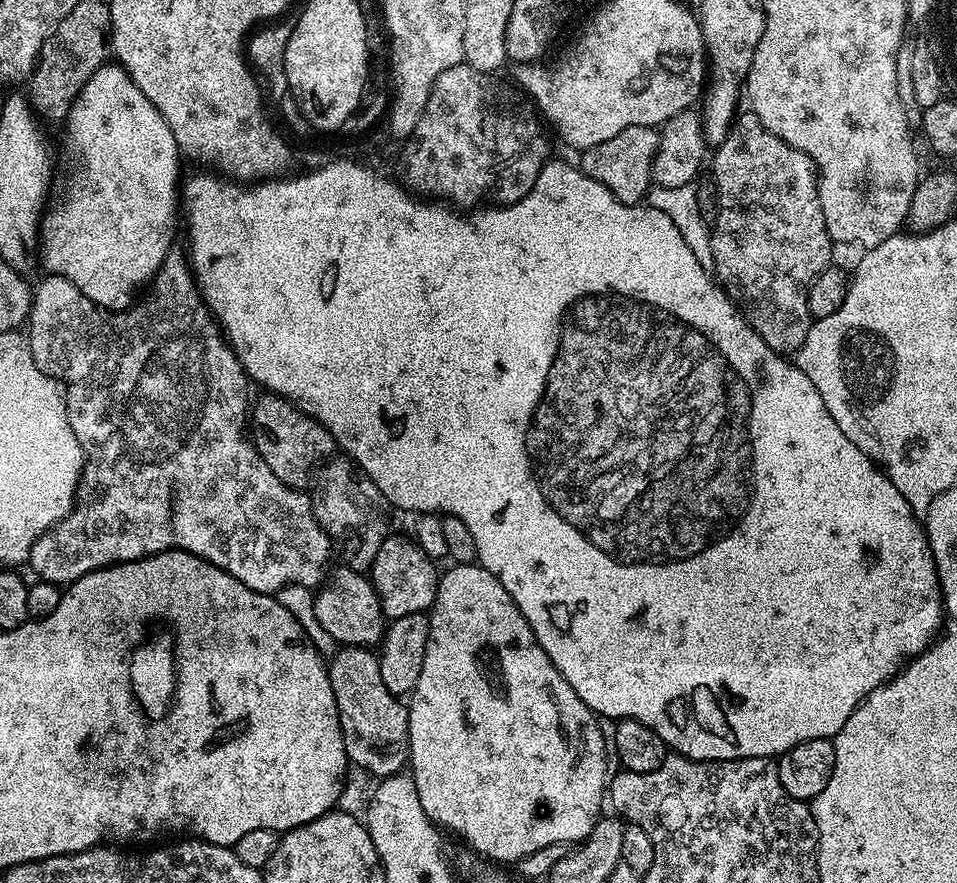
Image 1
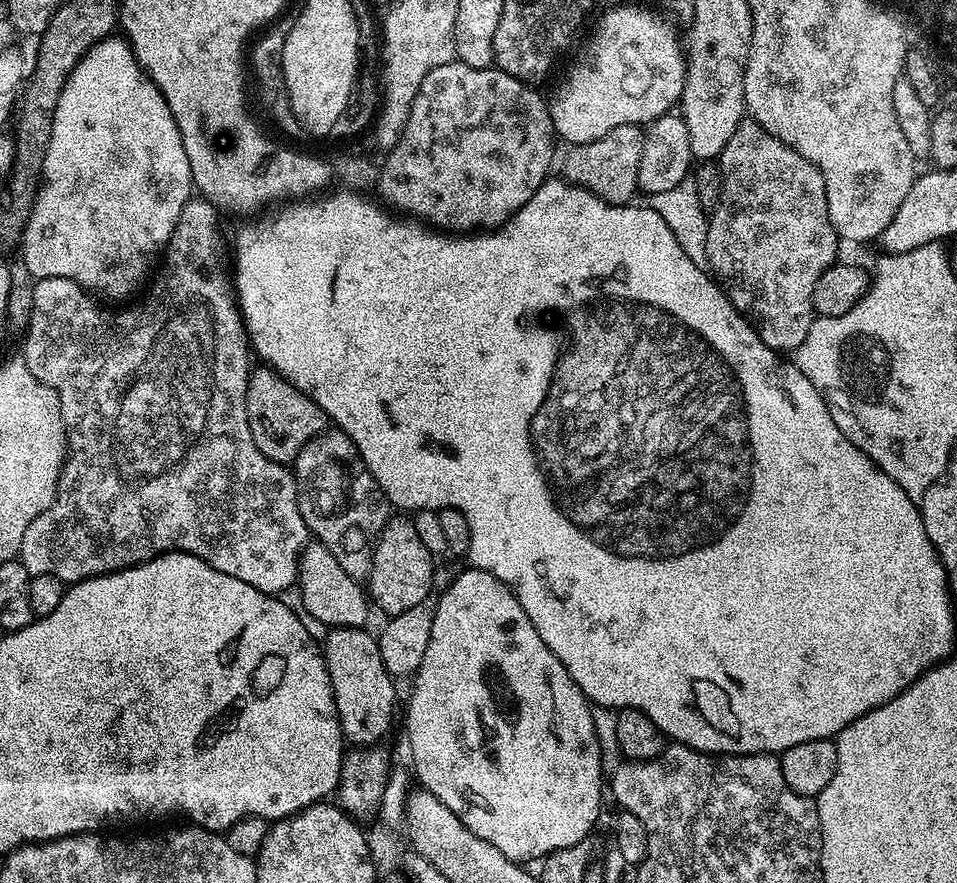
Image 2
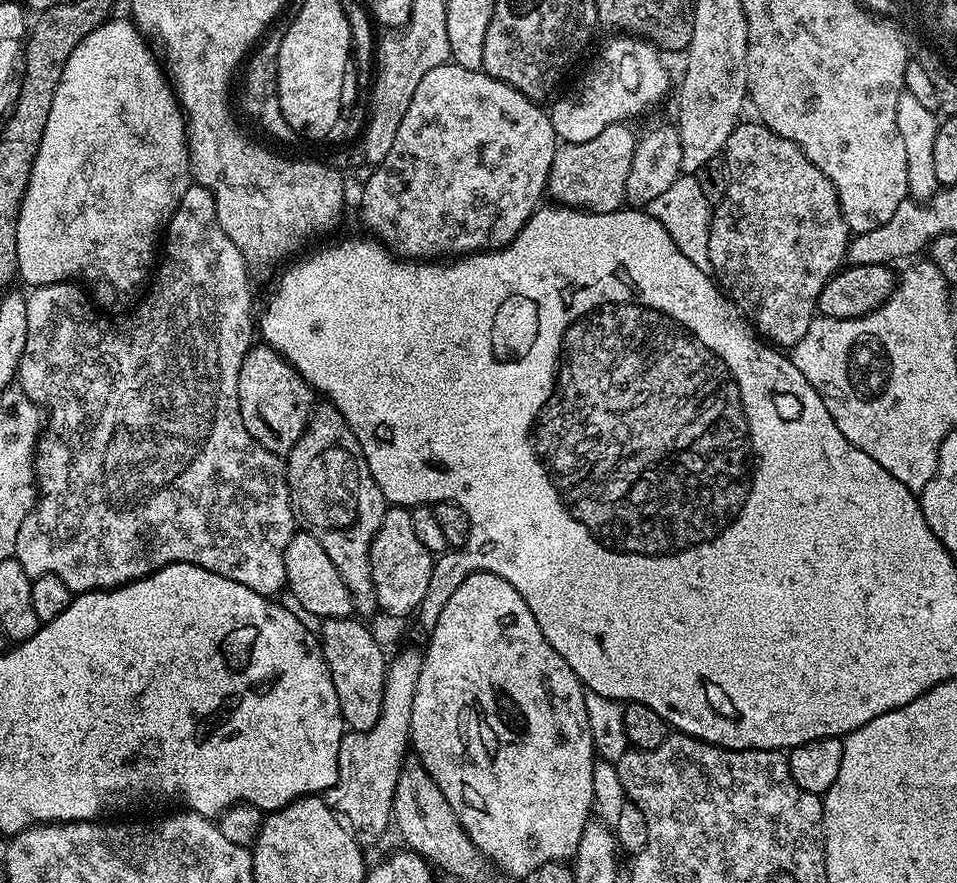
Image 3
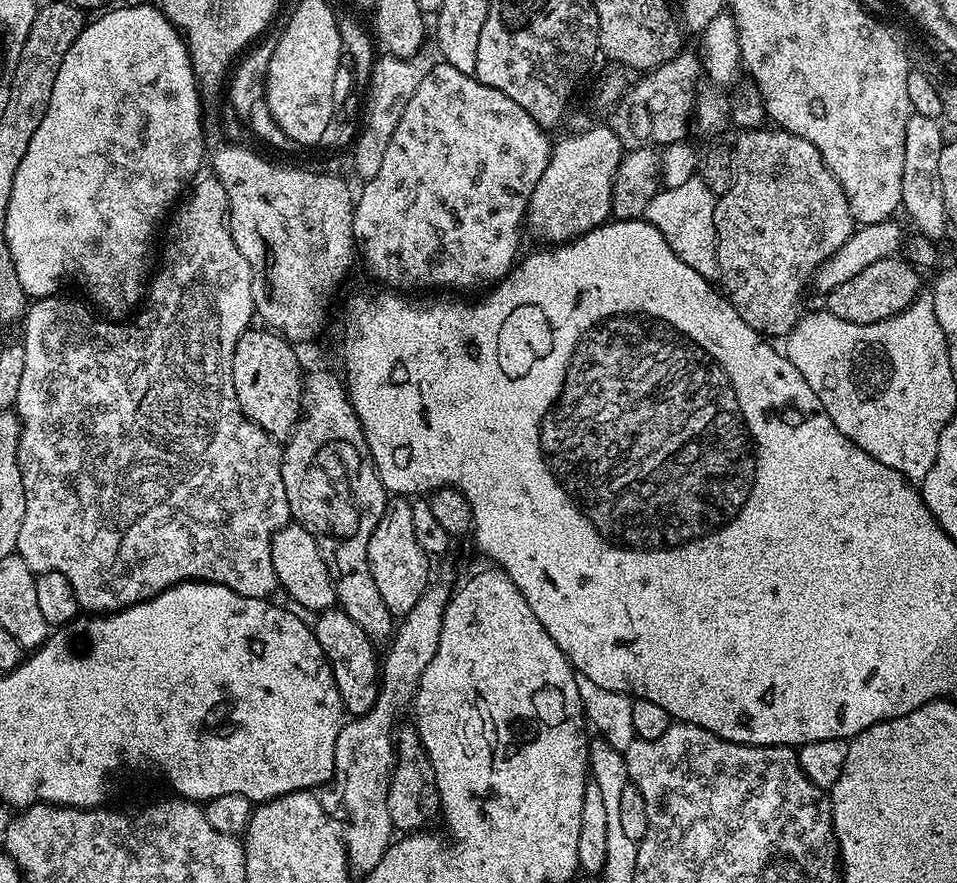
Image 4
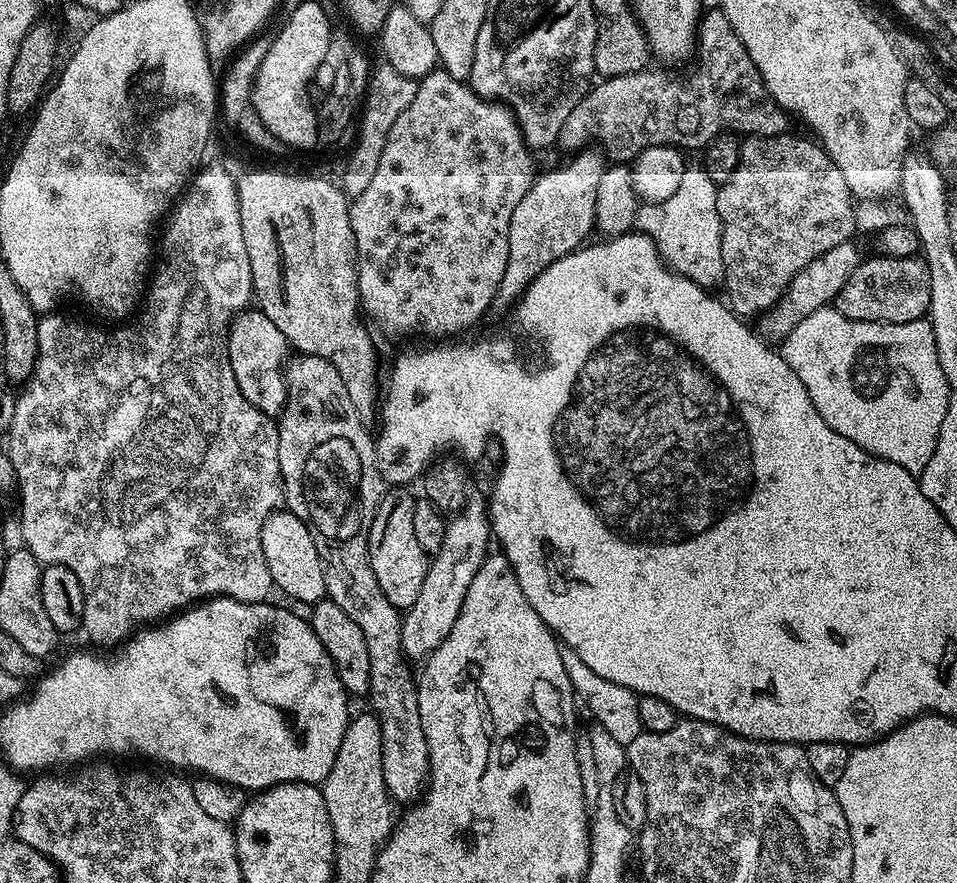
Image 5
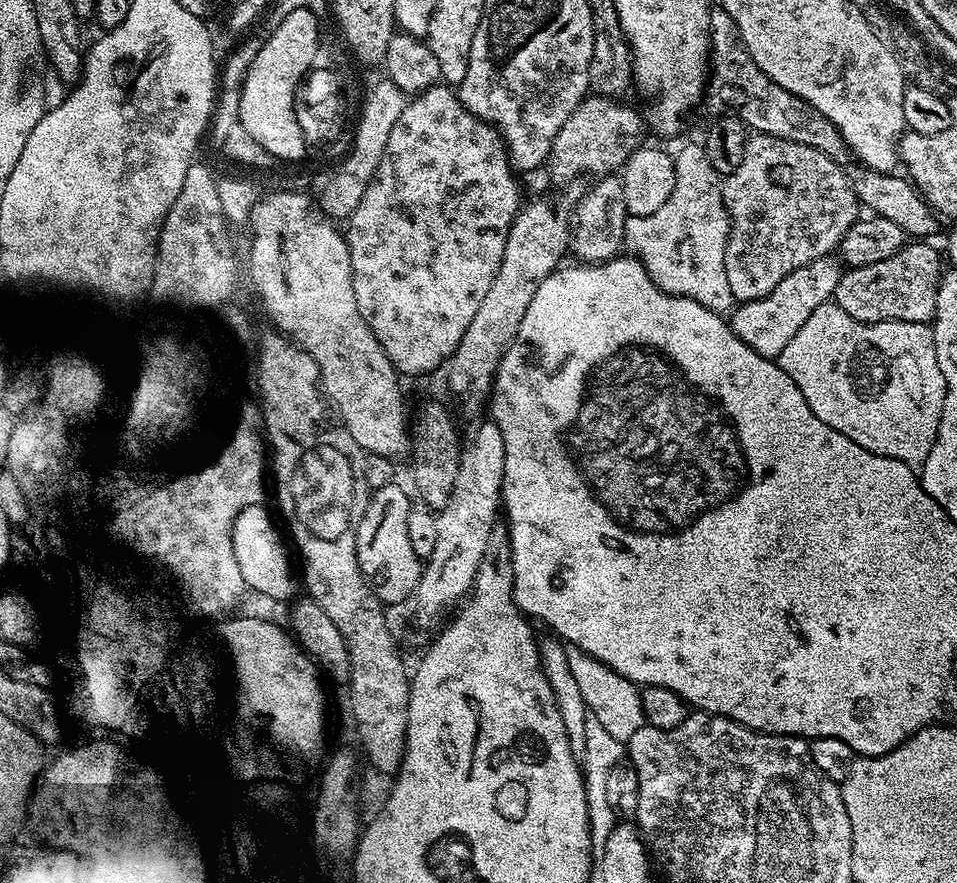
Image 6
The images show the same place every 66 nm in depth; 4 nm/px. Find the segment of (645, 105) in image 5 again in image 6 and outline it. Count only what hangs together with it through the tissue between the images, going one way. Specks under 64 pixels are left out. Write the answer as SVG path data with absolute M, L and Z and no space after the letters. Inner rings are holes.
M713 7L710 14L710 96L721 100L725 109L731 110L740 117L743 124L747 124L753 133L761 136L773 136L790 142L798 142L818 150L830 157L835 164L847 166L848 179L852 182L852 189L856 198L869 213L890 219L900 226L909 237L920 238L924 232L924 220L932 224L938 219L935 211L929 210L930 205L919 192L916 185L903 175L875 172L873 168L865 168L859 162L853 162L854 157L848 150L848 144L841 138L840 131L810 102L790 94L790 90L782 90L778 82L774 82L762 70L758 70L758 62L750 58L748 49L742 42L742 34L738 34L738 26L730 14L722 7ZM595 94L585 96L584 101L574 110L574 114L570 114L570 118L566 118L566 122L562 122L562 130L558 130L558 134L554 134L552 149L546 161L547 167L552 167L554 179L576 180L583 172L589 172L592 178L599 178L619 173L623 169L632 152L645 143L644 128L646 132L646 120L641 109L639 112L638 109L623 104L624 102L623 99L610 96Z

